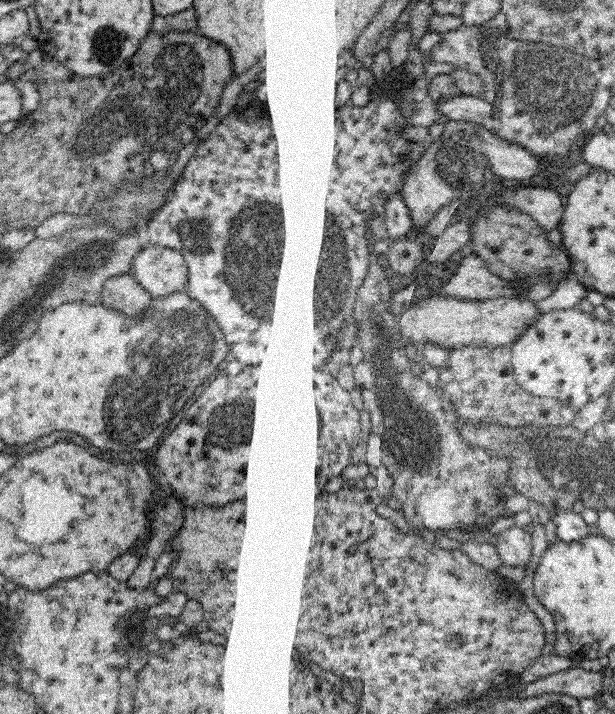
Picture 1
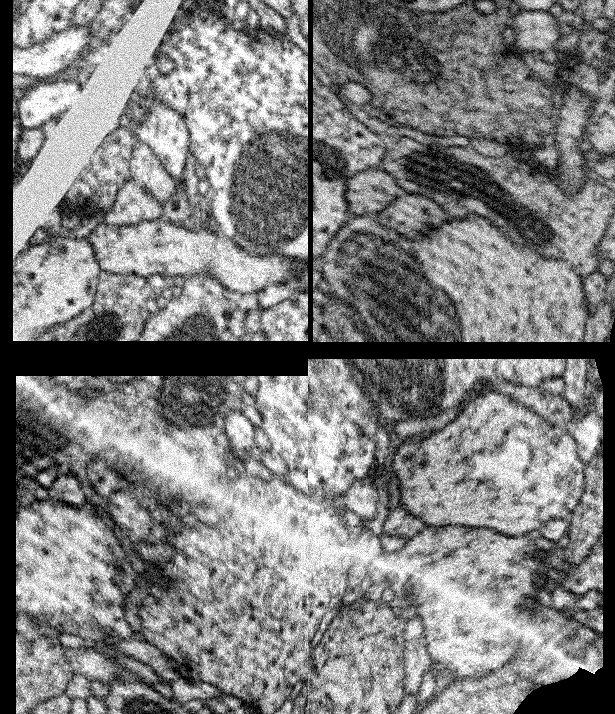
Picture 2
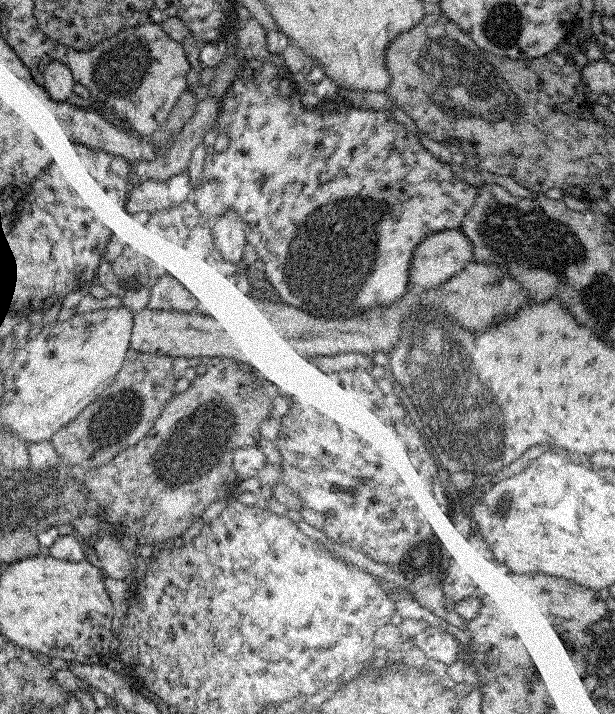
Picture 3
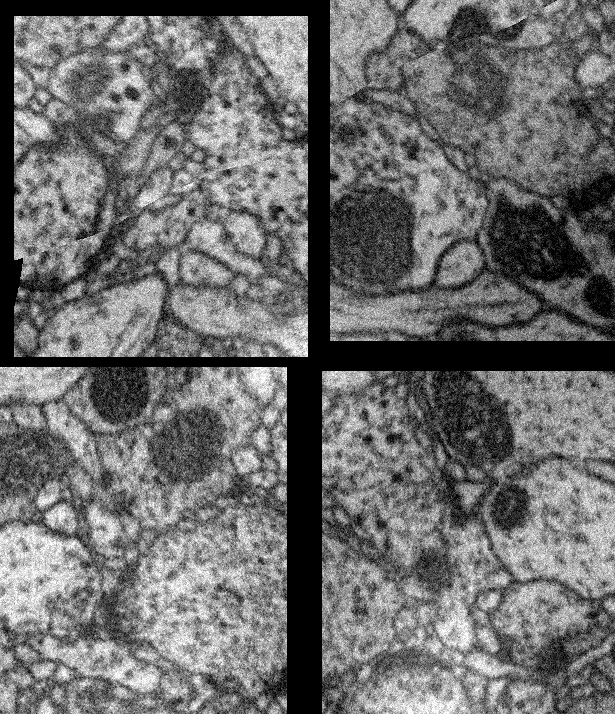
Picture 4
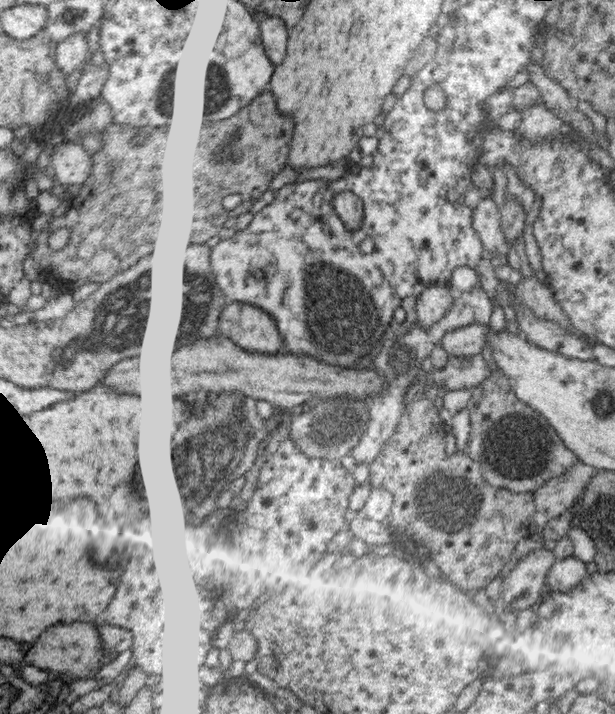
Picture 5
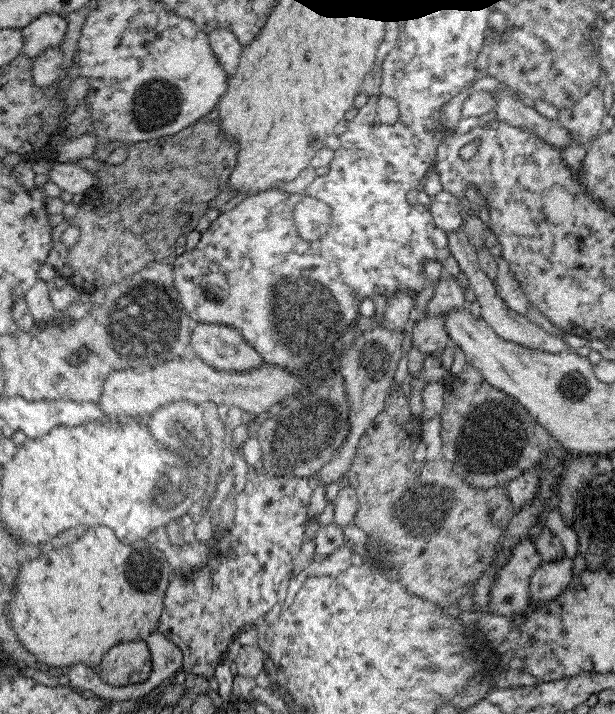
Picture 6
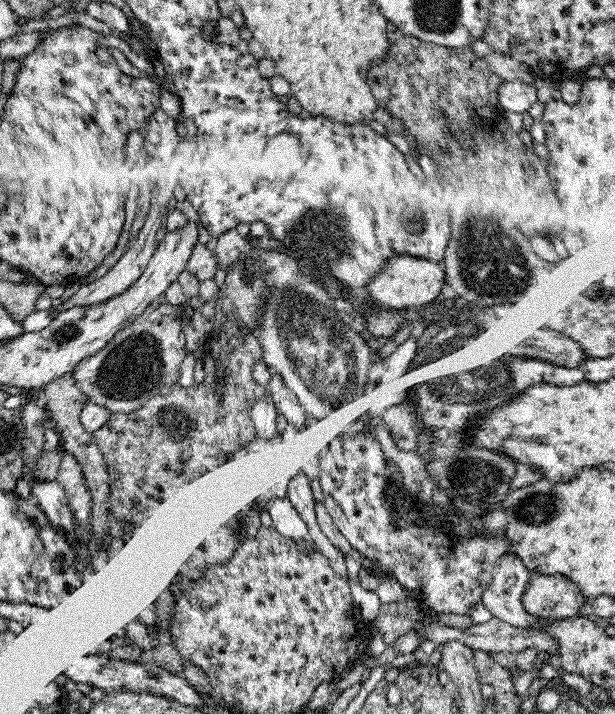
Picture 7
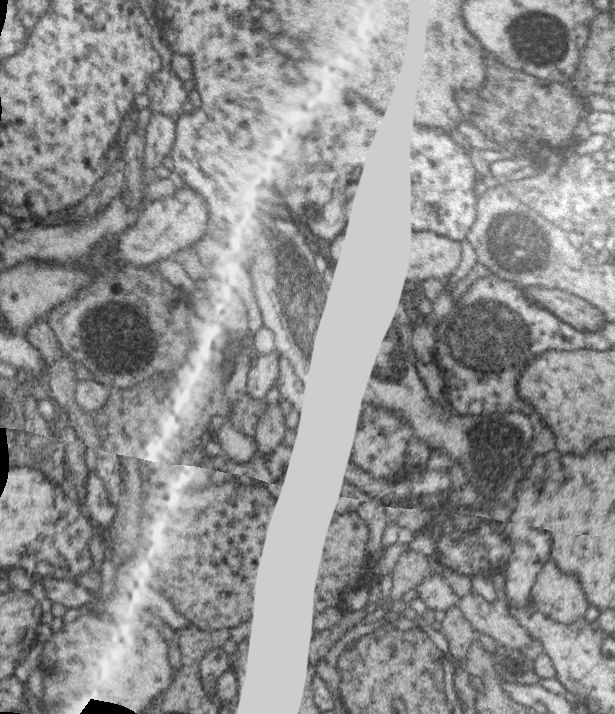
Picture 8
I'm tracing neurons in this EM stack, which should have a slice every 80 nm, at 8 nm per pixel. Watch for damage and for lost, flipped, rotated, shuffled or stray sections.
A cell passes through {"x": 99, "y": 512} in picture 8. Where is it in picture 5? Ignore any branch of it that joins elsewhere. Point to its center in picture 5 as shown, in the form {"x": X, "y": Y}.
{"x": 563, "y": 576}

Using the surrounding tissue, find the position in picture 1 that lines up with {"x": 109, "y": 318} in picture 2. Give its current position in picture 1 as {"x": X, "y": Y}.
{"x": 493, "y": 395}

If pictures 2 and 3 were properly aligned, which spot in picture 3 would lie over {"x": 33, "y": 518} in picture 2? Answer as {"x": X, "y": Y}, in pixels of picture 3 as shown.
{"x": 35, "y": 569}

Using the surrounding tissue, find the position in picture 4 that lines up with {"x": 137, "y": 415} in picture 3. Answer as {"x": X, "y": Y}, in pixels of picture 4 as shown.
{"x": 139, "y": 392}

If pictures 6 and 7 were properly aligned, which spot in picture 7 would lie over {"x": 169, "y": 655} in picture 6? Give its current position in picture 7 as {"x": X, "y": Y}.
{"x": 497, "y": 599}

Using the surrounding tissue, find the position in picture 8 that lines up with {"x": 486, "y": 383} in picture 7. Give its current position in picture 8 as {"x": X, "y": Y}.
{"x": 504, "y": 343}

